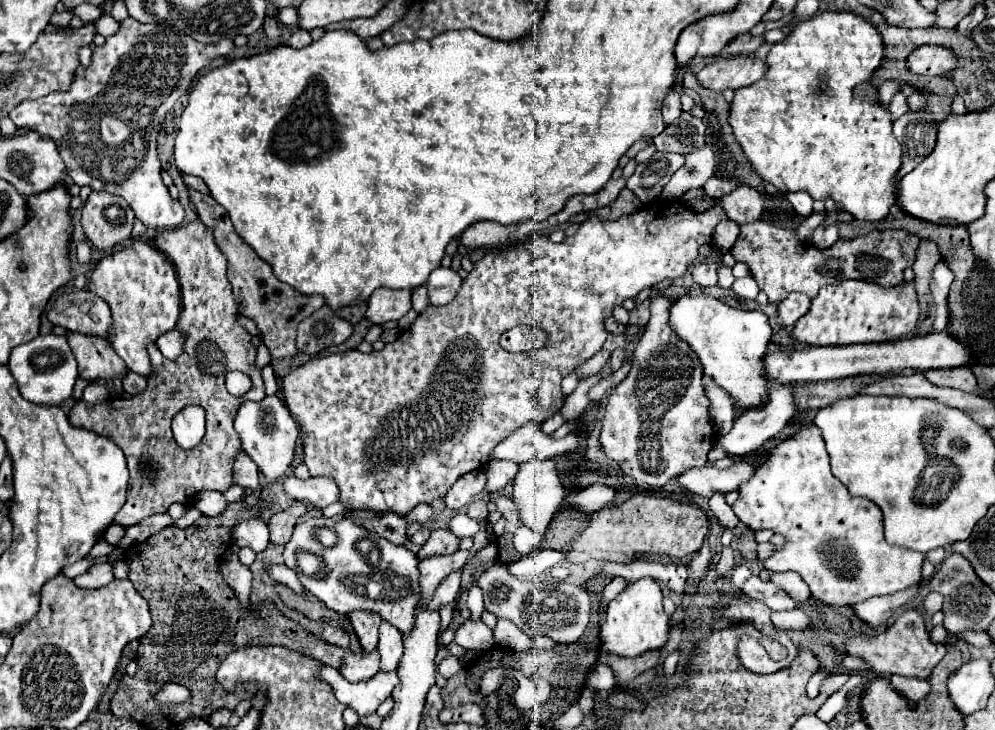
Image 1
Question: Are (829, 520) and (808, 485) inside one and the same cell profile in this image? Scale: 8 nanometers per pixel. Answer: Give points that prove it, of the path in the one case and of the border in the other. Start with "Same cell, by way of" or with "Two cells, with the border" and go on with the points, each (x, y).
Same cell, by way of (813, 506)

